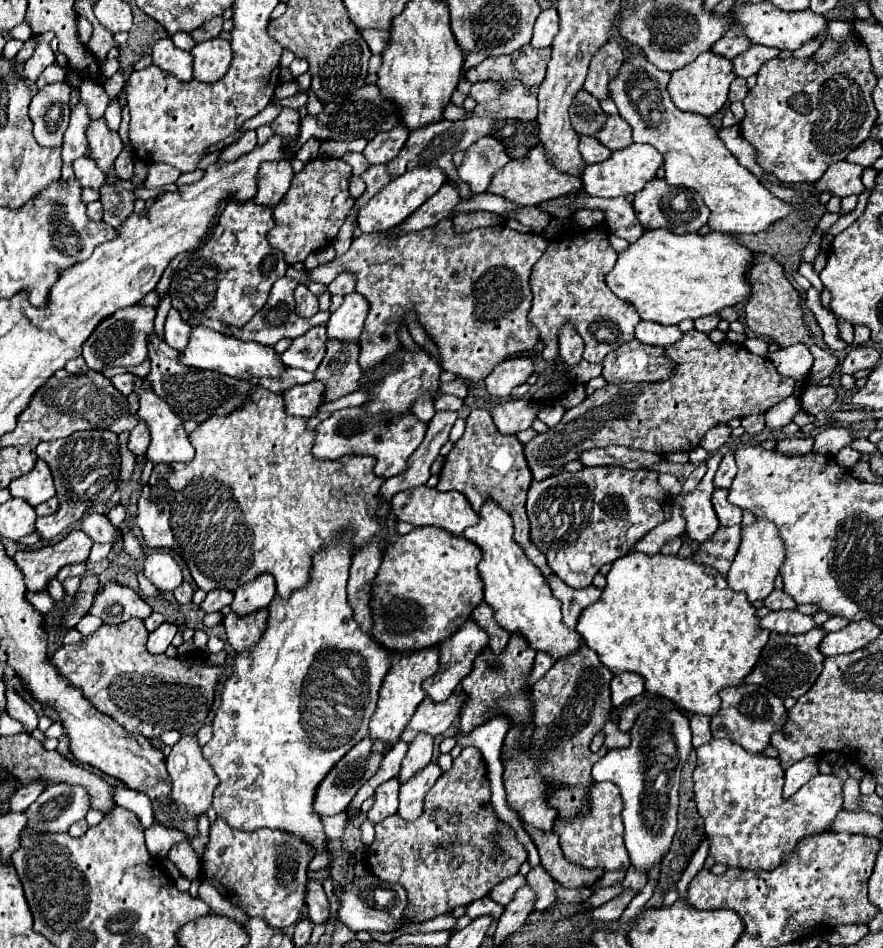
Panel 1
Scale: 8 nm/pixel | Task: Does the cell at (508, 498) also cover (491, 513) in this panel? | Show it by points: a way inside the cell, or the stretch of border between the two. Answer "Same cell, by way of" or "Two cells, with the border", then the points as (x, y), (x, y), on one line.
Two cells, with the border (479, 513), (482, 504), (489, 497), (494, 499), (508, 512), (514, 521), (514, 540), (522, 547), (526, 556), (543, 574)

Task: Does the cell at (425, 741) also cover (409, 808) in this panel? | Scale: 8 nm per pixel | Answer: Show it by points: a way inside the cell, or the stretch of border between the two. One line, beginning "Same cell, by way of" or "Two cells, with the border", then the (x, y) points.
Two cells, with the border (401, 785), (406, 784), (408, 780), (413, 779), (415, 775), (418, 775), (418, 772), (423, 771), (423, 769), (432, 761)

